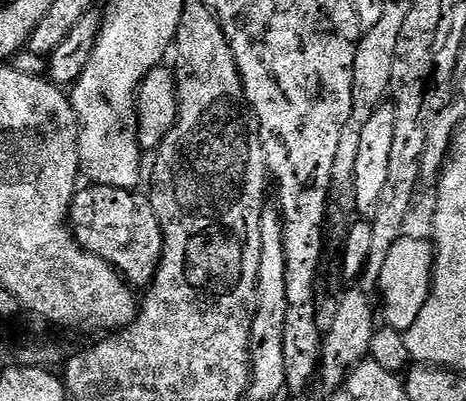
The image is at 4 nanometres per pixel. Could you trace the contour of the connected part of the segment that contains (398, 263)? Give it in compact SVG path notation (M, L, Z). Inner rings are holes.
M403 237L392 245L388 258L384 261L384 269L380 273L378 290L380 292L380 315L385 326L405 333L416 325L416 317L420 317L420 309L430 296L430 286L434 280L434 248L422 239Z

